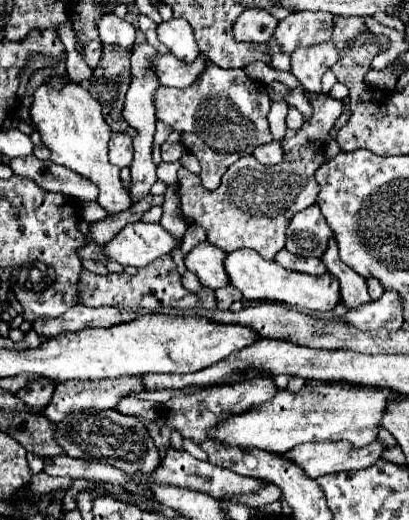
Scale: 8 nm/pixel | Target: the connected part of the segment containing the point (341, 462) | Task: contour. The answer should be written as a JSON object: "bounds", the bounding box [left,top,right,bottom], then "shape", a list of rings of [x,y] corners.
{"bounds":[287,439,387,479],"shape":[[[375,439],[371,445],[365,445],[363,449],[351,449],[347,441],[325,441],[325,443],[311,443],[311,445],[299,445],[291,451],[287,451],[287,459],[295,461],[303,471],[317,479],[327,473],[339,473],[339,471],[353,471],[353,469],[367,469],[369,465],[375,465],[375,461],[381,459],[383,451],[387,447]]]}

